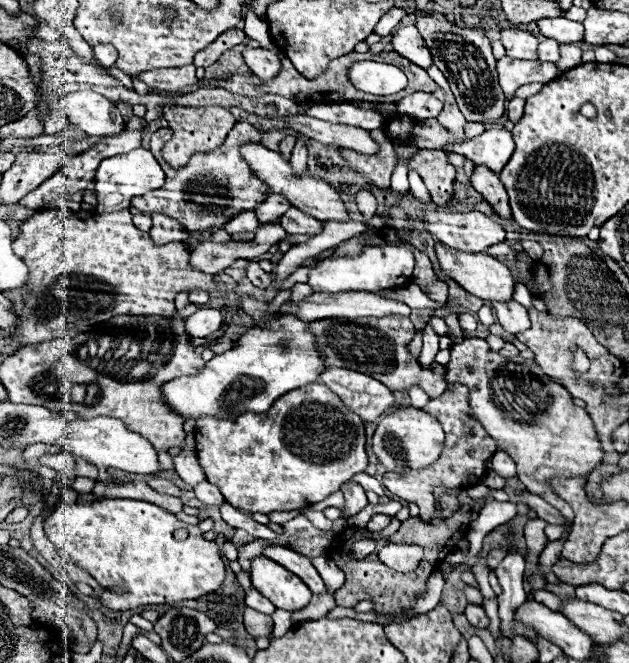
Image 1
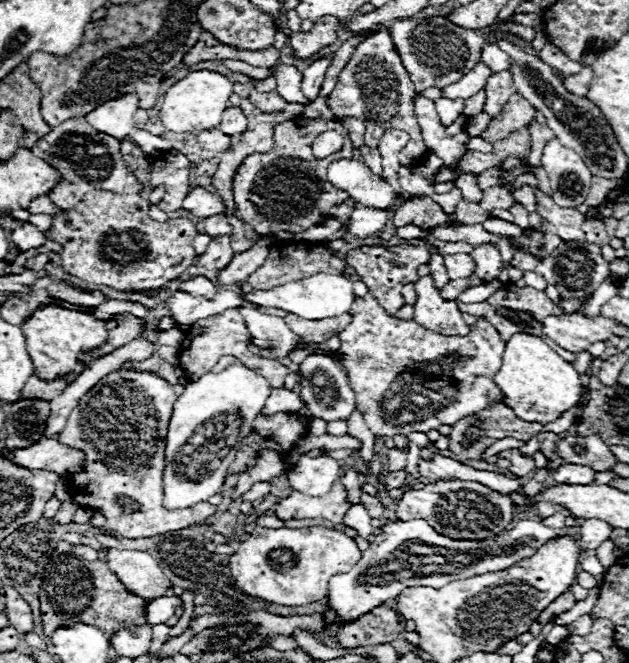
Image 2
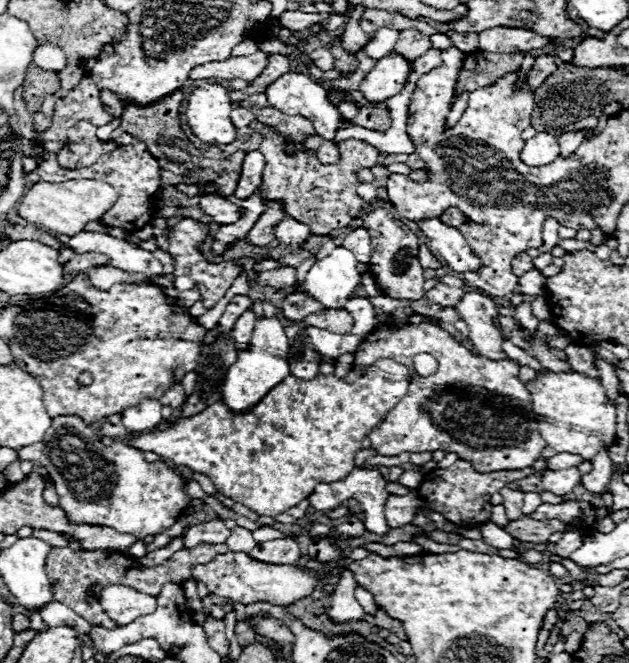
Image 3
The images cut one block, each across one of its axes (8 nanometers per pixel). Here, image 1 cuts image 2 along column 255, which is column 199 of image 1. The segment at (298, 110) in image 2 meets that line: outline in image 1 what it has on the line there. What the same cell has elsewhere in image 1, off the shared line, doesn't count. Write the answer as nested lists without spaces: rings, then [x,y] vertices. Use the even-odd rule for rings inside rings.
[[[168,104],[166,120],[168,120],[170,128],[176,132],[174,138],[170,142],[166,142],[166,146],[162,150],[164,160],[168,164],[172,164],[172,168],[184,166],[188,162],[188,156],[192,156],[192,154],[216,150],[226,140],[232,126],[236,124],[236,118],[222,106],[174,106],[174,104]],[[174,144],[180,148],[174,148]]]

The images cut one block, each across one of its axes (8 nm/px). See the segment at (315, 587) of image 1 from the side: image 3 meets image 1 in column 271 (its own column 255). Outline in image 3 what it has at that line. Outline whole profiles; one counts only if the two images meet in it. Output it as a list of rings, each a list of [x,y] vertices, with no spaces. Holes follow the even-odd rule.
[[[278,538],[260,542],[252,552],[248,552],[252,558],[258,558],[268,564],[294,564],[300,558],[298,542],[292,538]]]

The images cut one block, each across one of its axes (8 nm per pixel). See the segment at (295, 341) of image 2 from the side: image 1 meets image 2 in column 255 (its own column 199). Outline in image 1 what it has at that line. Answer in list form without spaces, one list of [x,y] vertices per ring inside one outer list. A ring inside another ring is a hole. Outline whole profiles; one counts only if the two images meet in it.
[[[208,306],[198,308],[192,316],[186,318],[186,330],[194,346],[204,342],[204,338],[214,334],[220,326],[222,326],[222,312],[216,308],[208,308]]]

